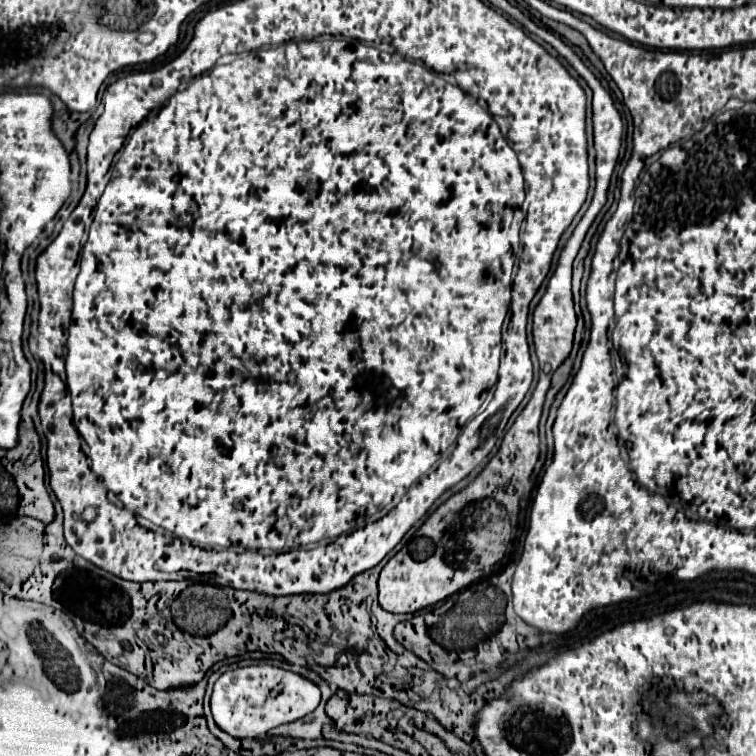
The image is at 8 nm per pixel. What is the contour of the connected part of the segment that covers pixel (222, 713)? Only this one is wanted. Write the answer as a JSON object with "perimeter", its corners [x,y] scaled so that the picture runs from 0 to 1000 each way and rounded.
{"perimeter":[[[333,880],[299,888],[283,903],[278,935],[286,959],[306,974],[340,976],[373,956],[384,956],[413,943],[421,935],[421,930],[423,911],[413,901],[370,882]]]}

